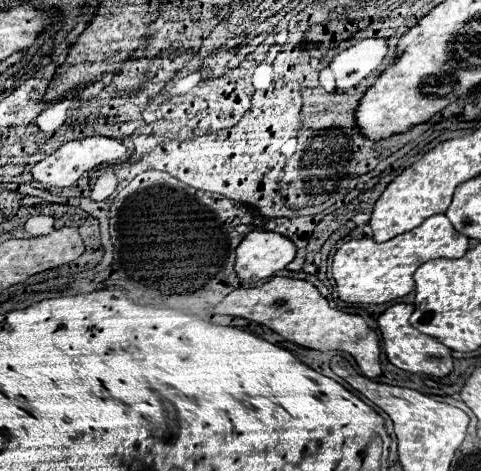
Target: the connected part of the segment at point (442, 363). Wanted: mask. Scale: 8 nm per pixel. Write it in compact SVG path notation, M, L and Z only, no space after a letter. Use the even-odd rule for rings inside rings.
M397 302L397 304L389 306L377 320L381 336L383 336L383 348L387 352L389 362L395 364L401 370L407 370L407 372L429 374L429 376L437 376L437 378L449 376L449 372L453 370L451 350L445 344L441 344L439 340L433 340L431 336L425 336L423 332L419 332L417 328L413 328L409 324L409 316L413 314L413 310L415 310L413 304Z

